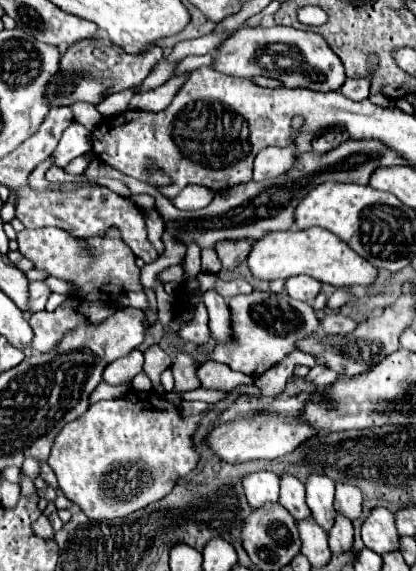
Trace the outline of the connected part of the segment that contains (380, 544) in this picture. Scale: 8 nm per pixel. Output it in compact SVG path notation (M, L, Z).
M375 508L371 516L363 522L361 530L363 542L369 550L377 554L387 554L399 550L399 534L395 528L395 516L387 508Z

